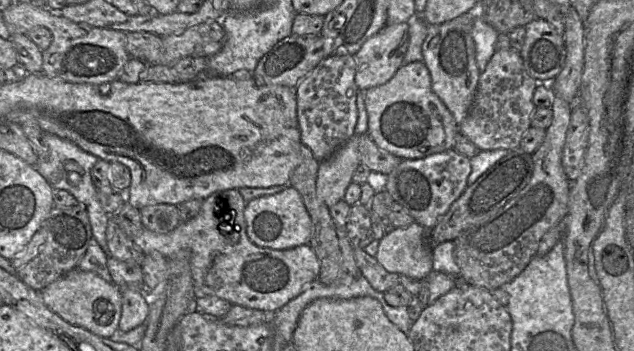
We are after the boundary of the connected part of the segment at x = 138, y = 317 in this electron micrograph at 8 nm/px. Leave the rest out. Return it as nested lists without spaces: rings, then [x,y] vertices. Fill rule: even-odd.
[[[119,287],[122,294],[122,314],[119,330],[128,332],[146,322],[150,304],[145,300],[140,287]]]

